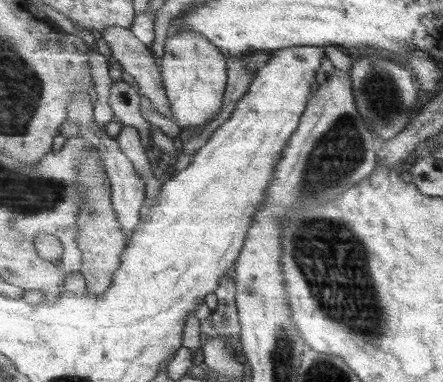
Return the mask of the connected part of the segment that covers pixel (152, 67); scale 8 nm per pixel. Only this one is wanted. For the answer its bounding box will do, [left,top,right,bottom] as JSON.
[100,26,175,124]

